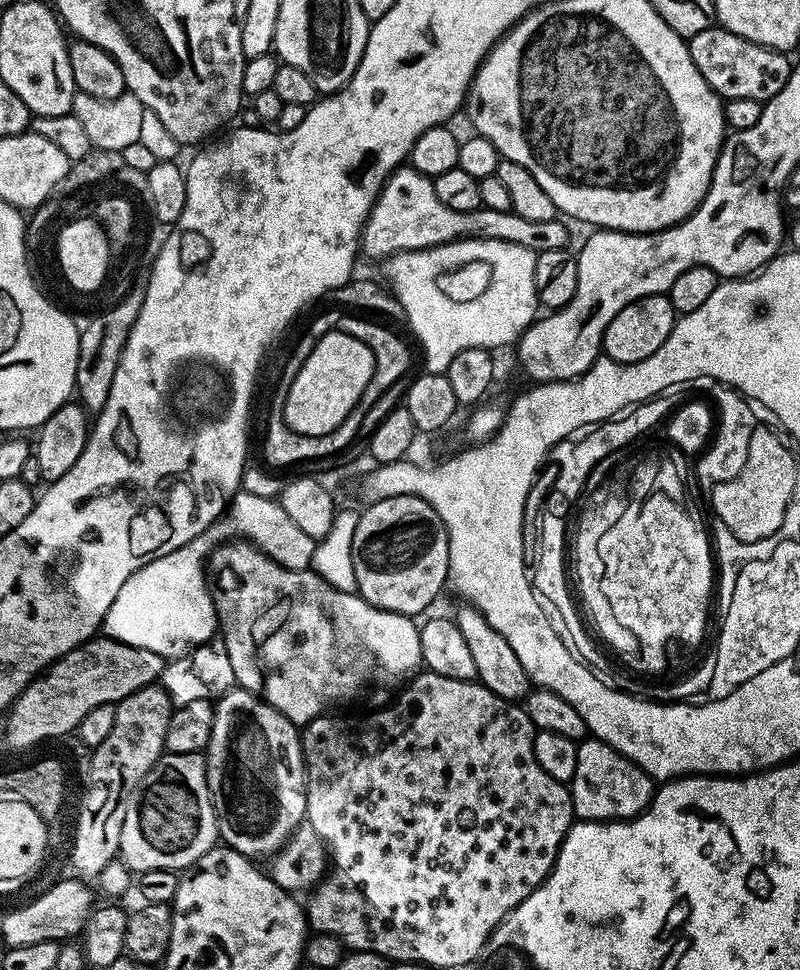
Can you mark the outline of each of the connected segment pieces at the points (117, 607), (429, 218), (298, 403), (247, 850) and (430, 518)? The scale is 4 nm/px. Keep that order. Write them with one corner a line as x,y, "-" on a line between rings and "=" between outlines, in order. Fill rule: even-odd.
220,526
213,527
209,531
198,534
198,538
194,538
186,546
142,566
133,576
126,578
126,582
122,582
122,587
114,598
113,605
104,615
103,635
124,645
153,650
165,660
185,657
197,646
215,637
218,630
216,608
213,605
208,574
202,565
213,549
225,539
223,536
224,532
=
401,166
388,177
384,189
378,194
374,206
368,215
360,234
363,255
372,260
387,261
389,256
399,252
413,252
423,248
433,248
439,244
449,244
455,240
497,240
498,242
514,242
514,246
526,246
526,250
542,253
546,250
558,250
567,245
568,228
563,219
557,218
550,222
530,222
530,218
522,218
517,212
506,210
490,210
483,206
474,210
450,210
434,194
433,177
424,176
410,166
=
345,332
326,333
314,346
314,350
310,351
310,356
302,362
302,368
298,371
298,376
294,378
293,384
283,393
282,411
286,426
300,435
330,434
335,428
342,426
346,414
354,410
354,406
362,398
362,390
366,390
373,374
374,354
370,354
370,346
366,346
366,342
358,342
358,338
=
232,687
215,701
214,726
206,749
208,789
212,792
219,839
235,852
249,858
271,858
291,838
292,831
305,823
306,777
300,738
297,725
291,724
277,708
245,688
=
391,496
385,500
379,500
373,504
367,505
363,509
364,513
359,513
356,521
356,529
352,535
352,561
354,562
354,578
358,578
358,586
356,592
370,606
380,608
384,612
393,612
394,614
402,614
403,616
419,617
419,612
424,612
436,600
436,595
449,583
448,578
448,559
450,558
450,550
448,549
448,531
442,522
442,518
438,518
438,514
434,510
434,506
430,506
430,502
426,502
417,496

